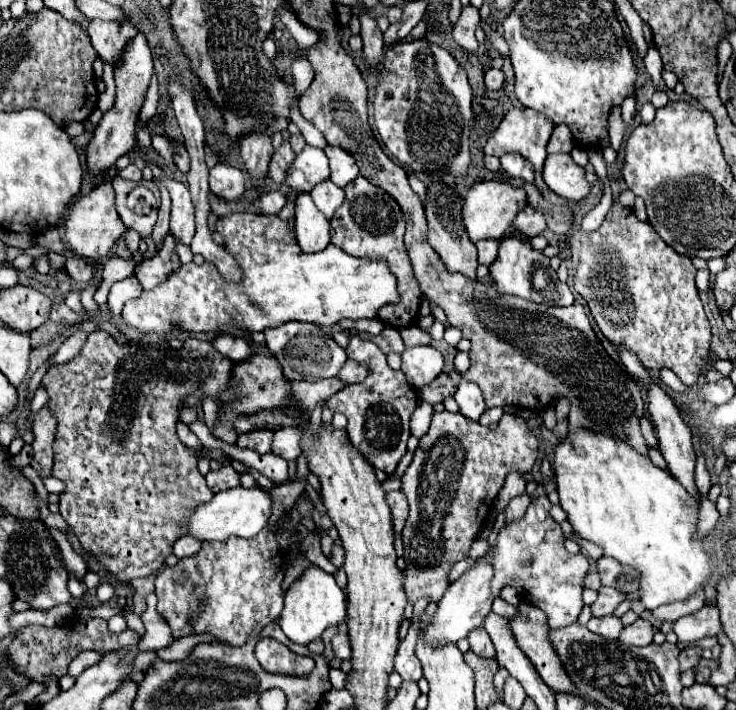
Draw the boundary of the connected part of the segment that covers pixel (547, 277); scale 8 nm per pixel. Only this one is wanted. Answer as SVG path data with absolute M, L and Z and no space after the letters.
M504 237L500 239L498 259L490 265L490 277L500 295L516 295L534 303L544 303L550 307L568 307L574 303L574 295L566 283L562 283L554 269L550 269L550 261L542 255L542 251L534 251L528 241L520 237Z

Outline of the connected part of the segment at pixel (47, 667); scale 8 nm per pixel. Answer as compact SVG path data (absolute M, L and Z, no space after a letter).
M76 617L68 625L62 625L62 627L48 629L48 627L40 627L40 625L30 625L30 627L20 629L8 647L8 657L12 659L12 663L16 665L16 669L22 675L26 675L32 681L44 681L44 677L48 677L48 675L56 675L58 679L62 675L66 675L70 661L86 649L104 653L104 651L124 649L124 645L136 645L138 641L140 641L140 635L136 631L126 629L124 633L114 635L114 633L108 633L104 619L84 621L84 619Z

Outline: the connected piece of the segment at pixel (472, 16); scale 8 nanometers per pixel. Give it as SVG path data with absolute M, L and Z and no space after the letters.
M468 5L468 7L462 9L462 13L460 13L460 17L458 17L458 21L452 29L454 41L460 47L464 47L468 53L476 53L478 47L480 47L480 43L476 41L476 35L474 35L478 25L480 25L480 13L478 13L476 7Z

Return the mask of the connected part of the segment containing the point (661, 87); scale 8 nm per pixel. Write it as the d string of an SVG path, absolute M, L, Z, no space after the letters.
M650 45L650 51L648 51L644 63L646 63L646 71L652 77L654 89L656 91L666 91L666 85L664 85L664 79L662 79L662 59L660 59L660 51L654 45Z

